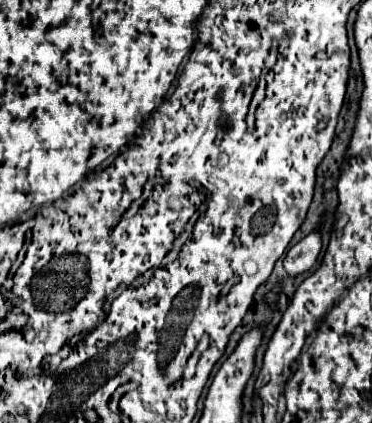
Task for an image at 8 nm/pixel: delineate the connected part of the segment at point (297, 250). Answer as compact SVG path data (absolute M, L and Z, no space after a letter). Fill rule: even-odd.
M318 231L306 235L300 243L296 243L284 257L284 267L286 267L288 275L296 277L304 271L310 271L318 259L320 249L322 249L322 241L320 241Z

